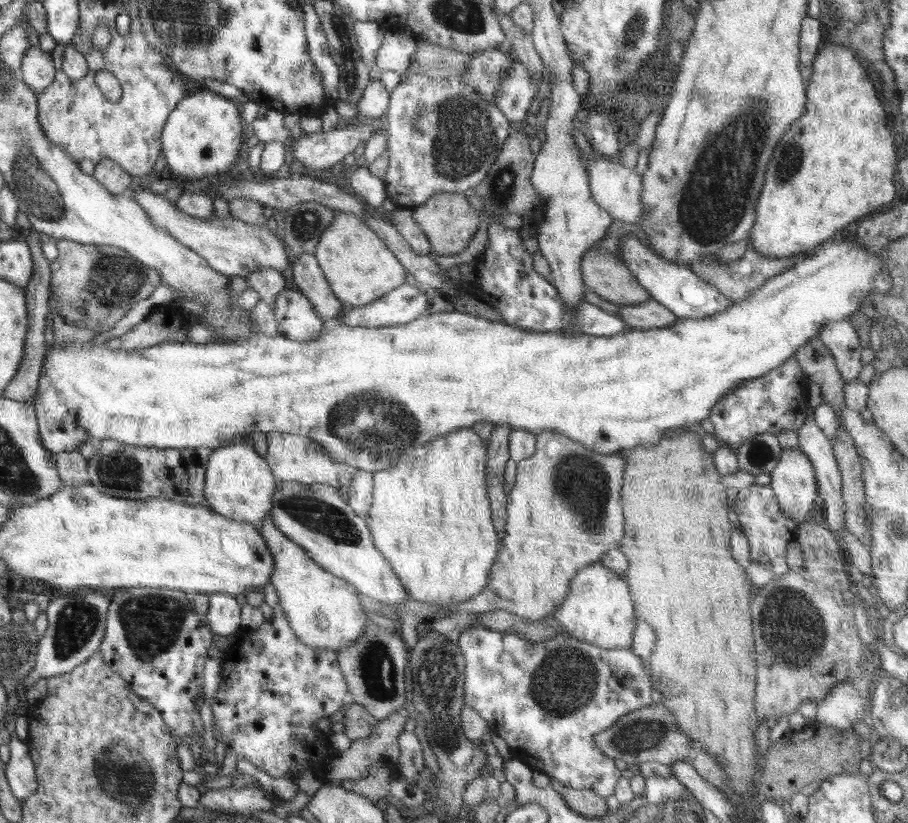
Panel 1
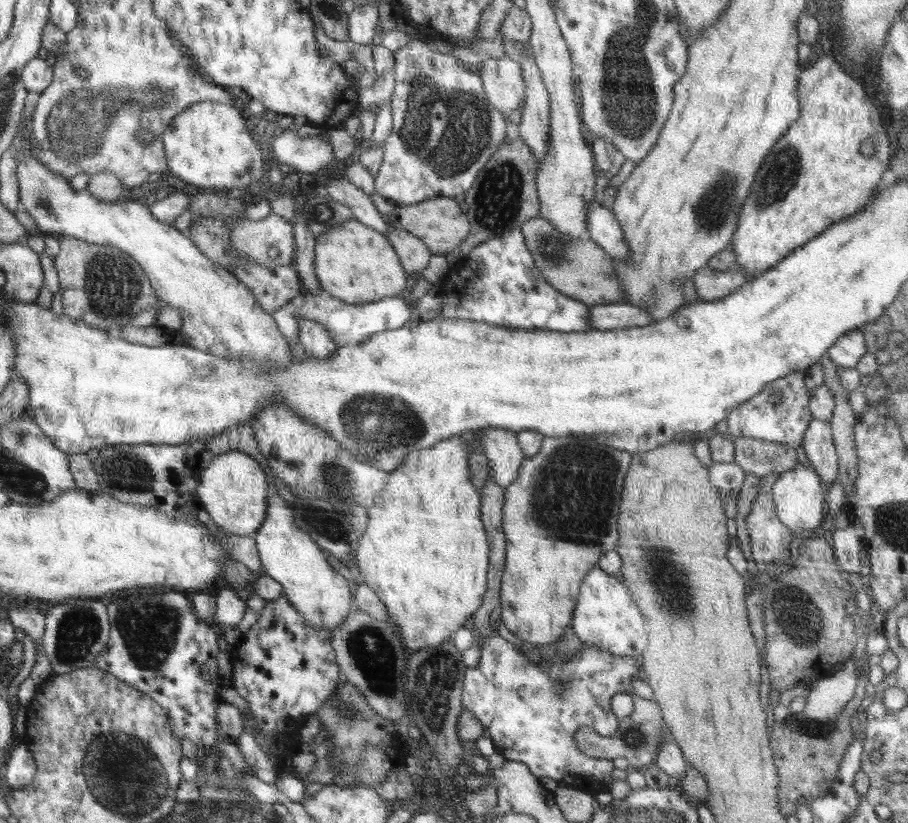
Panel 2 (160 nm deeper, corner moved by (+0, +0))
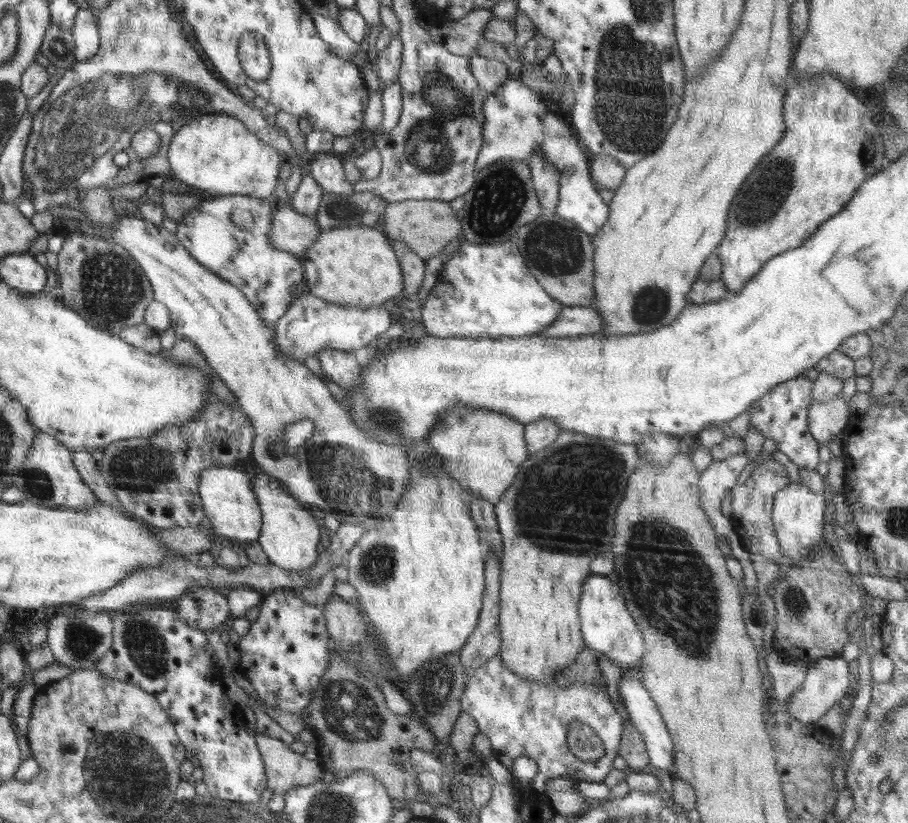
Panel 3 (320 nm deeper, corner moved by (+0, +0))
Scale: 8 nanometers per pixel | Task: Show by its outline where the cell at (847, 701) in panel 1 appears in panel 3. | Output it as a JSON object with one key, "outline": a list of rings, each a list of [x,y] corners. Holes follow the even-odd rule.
{"outline":[[[841,657],[822,658],[808,666],[806,679],[800,689],[785,700],[787,713],[802,723],[816,723],[837,702],[844,701],[843,697],[853,682],[849,663]]]}

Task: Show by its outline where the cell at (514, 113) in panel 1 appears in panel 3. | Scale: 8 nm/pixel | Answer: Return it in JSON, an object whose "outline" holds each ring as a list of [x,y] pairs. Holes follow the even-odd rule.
{"outline":[[[476,53],[468,58],[472,64],[472,75],[486,94],[498,92],[510,80],[509,70],[500,60],[486,59]]]}

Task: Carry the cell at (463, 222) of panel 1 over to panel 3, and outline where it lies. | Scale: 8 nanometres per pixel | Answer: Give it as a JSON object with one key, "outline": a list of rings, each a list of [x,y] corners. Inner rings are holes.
{"outline":[[[398,201],[389,203],[382,214],[380,226],[393,241],[400,241],[425,260],[438,256],[446,244],[463,232],[460,220],[456,218],[450,204],[444,201]]]}

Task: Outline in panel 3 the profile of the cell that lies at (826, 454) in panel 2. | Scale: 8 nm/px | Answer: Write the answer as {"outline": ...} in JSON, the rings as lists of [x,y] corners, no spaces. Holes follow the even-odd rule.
{"outline":[[[842,392],[829,401],[812,401],[808,407],[807,423],[811,435],[825,455],[826,444],[843,435],[852,413]]]}

